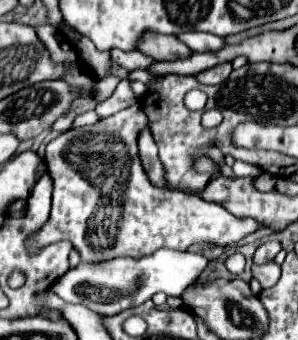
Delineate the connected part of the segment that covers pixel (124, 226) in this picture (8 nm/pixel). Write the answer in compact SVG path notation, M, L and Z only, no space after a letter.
M133 103L95 125L59 133L47 143L45 165L53 179L53 207L41 231L27 239L29 253L38 253L52 241L67 239L83 263L103 263L117 257L141 259L161 247L187 251L189 245L201 241L207 245L231 245L257 231L253 219L237 219L221 203L201 197L191 199L153 185L137 149L139 133L145 127L149 127L147 113L141 103Z

